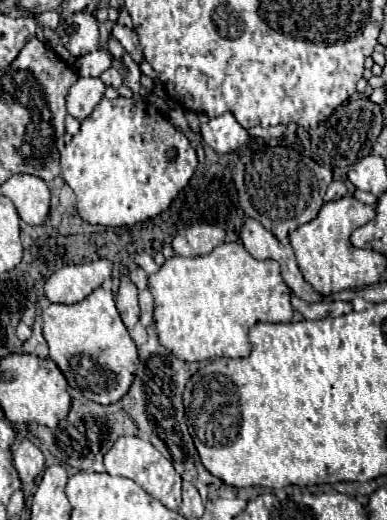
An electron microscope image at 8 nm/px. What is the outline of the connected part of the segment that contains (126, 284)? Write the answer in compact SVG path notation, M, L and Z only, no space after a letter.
M123 277L115 301L117 301L117 309L121 313L121 319L129 329L133 329L133 325L139 321L139 299L137 299L137 295L139 295L137 285L131 283L127 277Z

